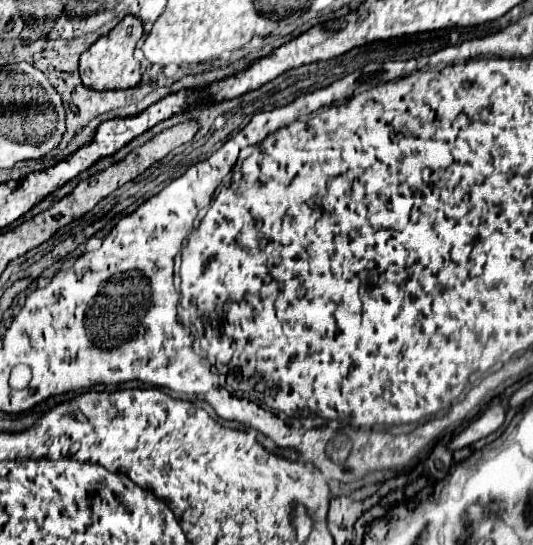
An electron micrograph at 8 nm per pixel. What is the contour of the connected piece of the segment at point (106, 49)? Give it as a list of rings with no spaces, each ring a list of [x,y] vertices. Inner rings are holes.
[[[124,16],[122,22],[110,30],[106,36],[98,38],[82,56],[80,56],[80,76],[82,82],[94,90],[128,90],[136,88],[142,78],[140,62],[134,58],[138,40],[144,34],[142,20],[136,16]]]

